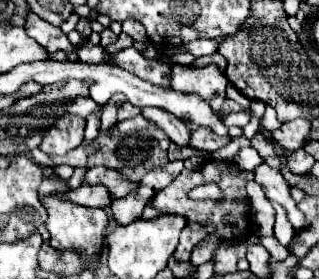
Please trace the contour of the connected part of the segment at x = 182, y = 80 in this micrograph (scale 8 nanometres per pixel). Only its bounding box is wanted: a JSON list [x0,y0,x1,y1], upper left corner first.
[171,66,227,112]

